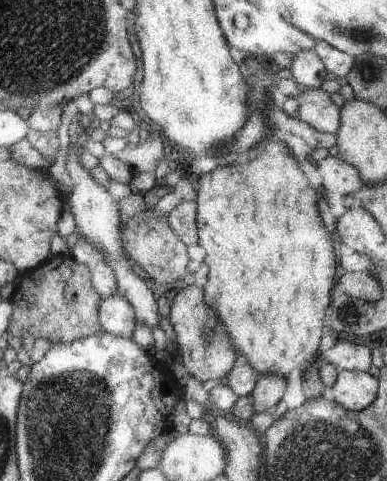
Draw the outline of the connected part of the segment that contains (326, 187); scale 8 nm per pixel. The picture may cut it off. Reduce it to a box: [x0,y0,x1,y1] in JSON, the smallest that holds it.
[314,155,364,197]

